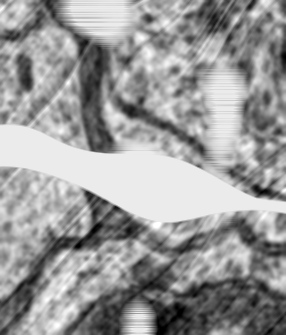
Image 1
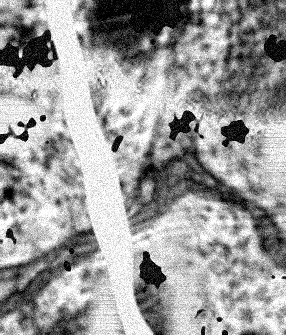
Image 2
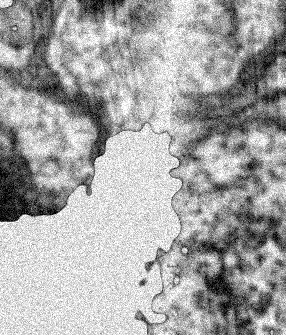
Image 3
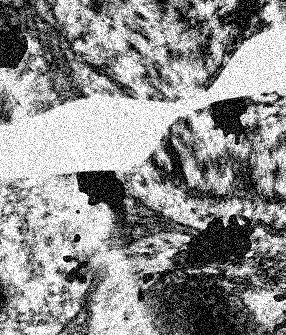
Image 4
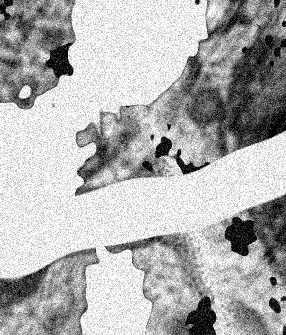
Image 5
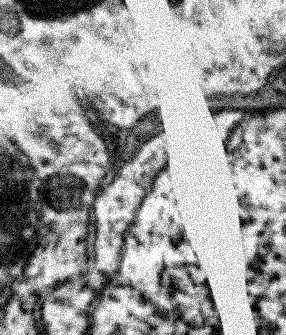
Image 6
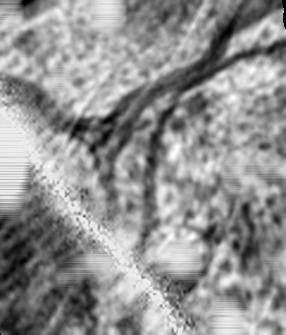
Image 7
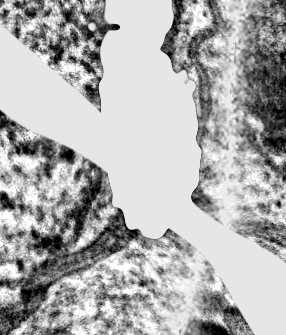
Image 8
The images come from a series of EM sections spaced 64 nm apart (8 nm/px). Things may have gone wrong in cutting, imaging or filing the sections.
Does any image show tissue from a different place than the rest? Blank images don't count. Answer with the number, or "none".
none

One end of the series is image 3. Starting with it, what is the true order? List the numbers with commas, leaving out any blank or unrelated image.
3, 4, 1, 6, 8, 5, 7, 2

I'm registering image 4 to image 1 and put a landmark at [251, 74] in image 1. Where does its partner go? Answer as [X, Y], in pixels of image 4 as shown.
[215, 48]

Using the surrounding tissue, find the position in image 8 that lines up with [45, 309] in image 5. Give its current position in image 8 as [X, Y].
[52, 326]

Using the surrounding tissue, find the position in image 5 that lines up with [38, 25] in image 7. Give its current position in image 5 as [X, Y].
[167, 334]

